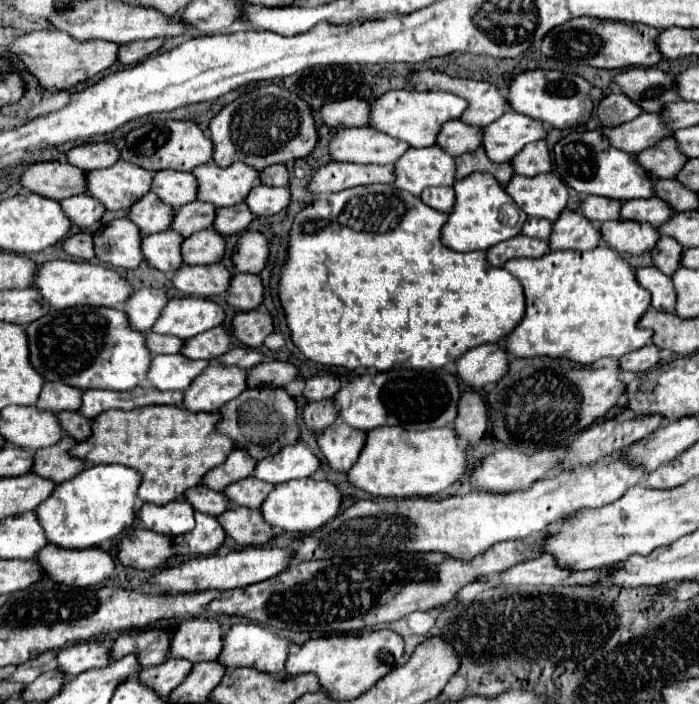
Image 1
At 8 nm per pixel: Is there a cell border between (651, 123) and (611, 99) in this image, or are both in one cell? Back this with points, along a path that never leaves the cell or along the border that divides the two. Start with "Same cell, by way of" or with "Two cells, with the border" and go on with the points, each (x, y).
Two cells, with the border (601, 127), (614, 127), (624, 125), (626, 122), (631, 122), (633, 119), (636, 119), (640, 114), (642, 114), (643, 111)

